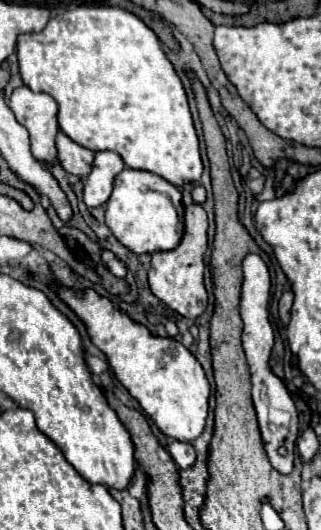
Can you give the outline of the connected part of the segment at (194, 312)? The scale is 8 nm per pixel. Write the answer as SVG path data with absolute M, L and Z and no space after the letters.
M200 204L186 206L184 212L184 236L174 250L154 252L152 266L148 270L148 284L156 298L166 306L182 314L184 318L198 318L208 304L208 292L204 288L204 252L208 248L208 218Z

